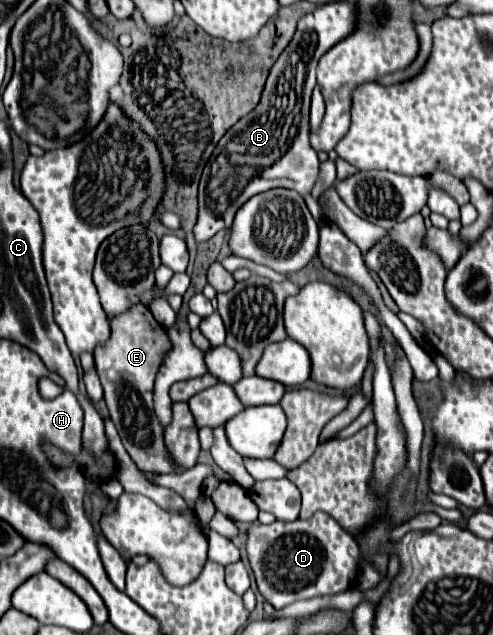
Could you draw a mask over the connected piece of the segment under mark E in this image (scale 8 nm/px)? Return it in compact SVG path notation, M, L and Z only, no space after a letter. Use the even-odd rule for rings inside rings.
M134 306L126 314L112 318L112 336L94 352L96 370L104 388L104 402L110 418L122 438L122 444L140 470L158 474L180 474L164 444L164 428L154 412L154 380L164 364L172 344L164 328L160 328L146 306Z

